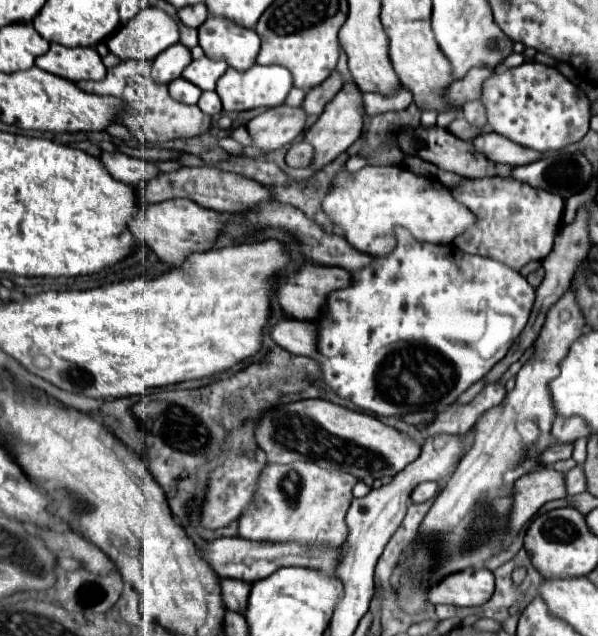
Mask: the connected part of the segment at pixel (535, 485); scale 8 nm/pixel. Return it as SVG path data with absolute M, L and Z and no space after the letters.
M545 467L515 481L513 507L509 513L509 535L517 535L521 527L547 503L565 497L563 473Z

